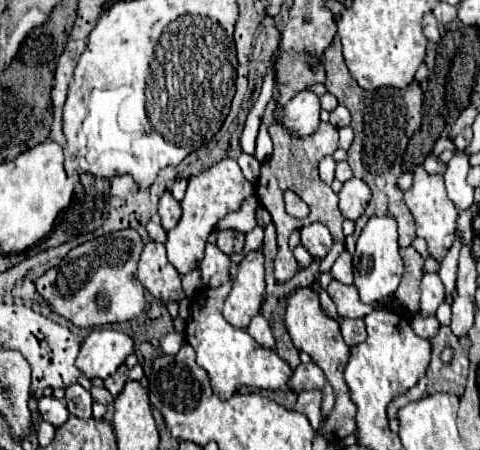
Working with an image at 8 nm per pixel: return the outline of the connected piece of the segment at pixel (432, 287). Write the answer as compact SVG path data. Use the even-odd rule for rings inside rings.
M425 273L421 281L421 307L419 313L423 317L435 315L437 307L445 301L445 285L441 283L437 273Z

